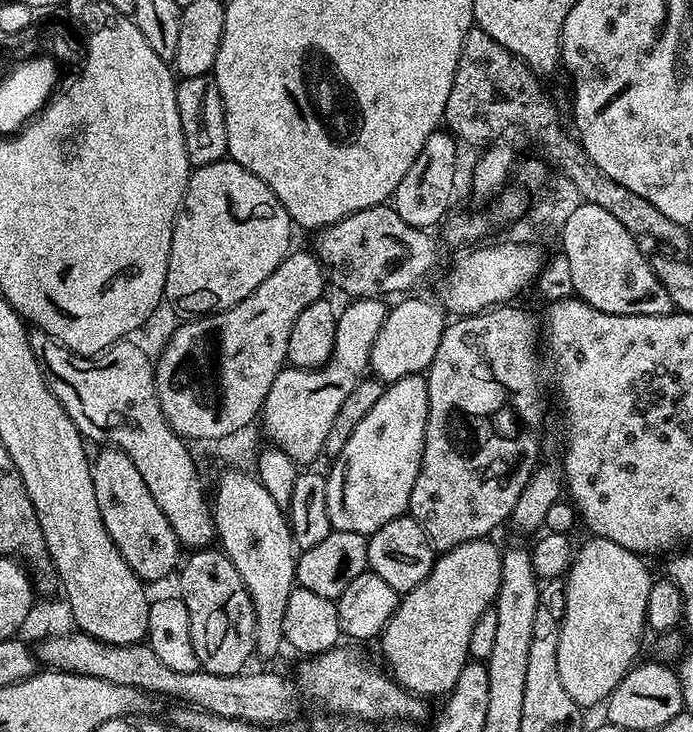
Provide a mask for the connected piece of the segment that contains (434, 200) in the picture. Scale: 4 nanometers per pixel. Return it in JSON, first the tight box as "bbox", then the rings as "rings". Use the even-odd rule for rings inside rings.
{"bbox":[393,130,458,230],"rings":[[[438,130],[430,134],[426,146],[422,146],[422,154],[418,154],[410,170],[395,188],[393,208],[410,226],[432,230],[436,223],[439,225],[449,215],[448,203],[452,200],[452,183],[456,180],[456,147],[458,141],[451,132]]]}

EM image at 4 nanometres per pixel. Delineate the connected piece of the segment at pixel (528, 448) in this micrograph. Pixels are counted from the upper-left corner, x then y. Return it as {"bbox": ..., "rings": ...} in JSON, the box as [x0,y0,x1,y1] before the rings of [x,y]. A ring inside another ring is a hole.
{"bbox":[408,306,544,553],"rings":[[[497,306],[476,313],[475,316],[456,318],[445,327],[442,342],[438,342],[438,354],[428,367],[428,421],[424,435],[424,453],[420,473],[414,482],[414,490],[408,503],[410,515],[424,527],[429,542],[437,553],[449,552],[467,540],[482,540],[491,537],[500,523],[507,521],[514,510],[514,502],[522,494],[526,482],[531,478],[540,456],[540,431],[544,428],[544,396],[540,393],[540,364],[536,361],[536,320],[528,312],[516,306]]]}

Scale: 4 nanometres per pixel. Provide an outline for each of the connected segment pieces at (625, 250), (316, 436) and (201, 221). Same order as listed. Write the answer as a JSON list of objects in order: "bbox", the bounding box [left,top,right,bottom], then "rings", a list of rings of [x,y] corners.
[{"bbox":[559,202,674,316],"rings":[[[587,202],[577,205],[568,217],[563,217],[559,246],[570,264],[575,295],[606,314],[669,316],[674,310],[672,299],[658,282],[652,260],[644,257],[641,241],[602,206]]]},{"bbox":[262,296,389,466],"rings":[[[375,296],[351,301],[349,308],[340,308],[336,318],[336,341],[327,364],[321,368],[285,366],[274,378],[264,399],[262,421],[271,443],[280,448],[297,465],[308,466],[324,452],[326,434],[338,415],[338,406],[346,402],[350,390],[369,375],[370,346],[382,330],[389,305]]]},{"bbox":[164,158,294,318],"rings":[[[231,158],[216,160],[201,168],[192,168],[188,177],[184,203],[180,205],[180,215],[176,217],[170,262],[166,270],[164,300],[180,312],[189,312],[192,318],[210,316],[214,312],[224,312],[234,307],[242,298],[254,294],[270,274],[293,251],[292,231],[294,225],[286,206],[250,170]]]}]

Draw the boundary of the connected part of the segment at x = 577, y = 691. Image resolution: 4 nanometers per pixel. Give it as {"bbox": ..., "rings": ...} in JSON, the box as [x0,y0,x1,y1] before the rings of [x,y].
{"bbox":[558,536,654,709],"rings":[[[600,536],[588,538],[581,548],[579,545],[575,549],[564,585],[566,614],[558,638],[558,675],[562,677],[562,686],[566,686],[566,694],[570,694],[581,709],[603,705],[618,682],[622,682],[624,675],[634,667],[635,656],[640,652],[640,643],[646,633],[646,602],[650,598],[650,586],[654,579],[653,573],[648,573],[644,560],[643,555],[618,546],[618,542],[603,540]]]}

